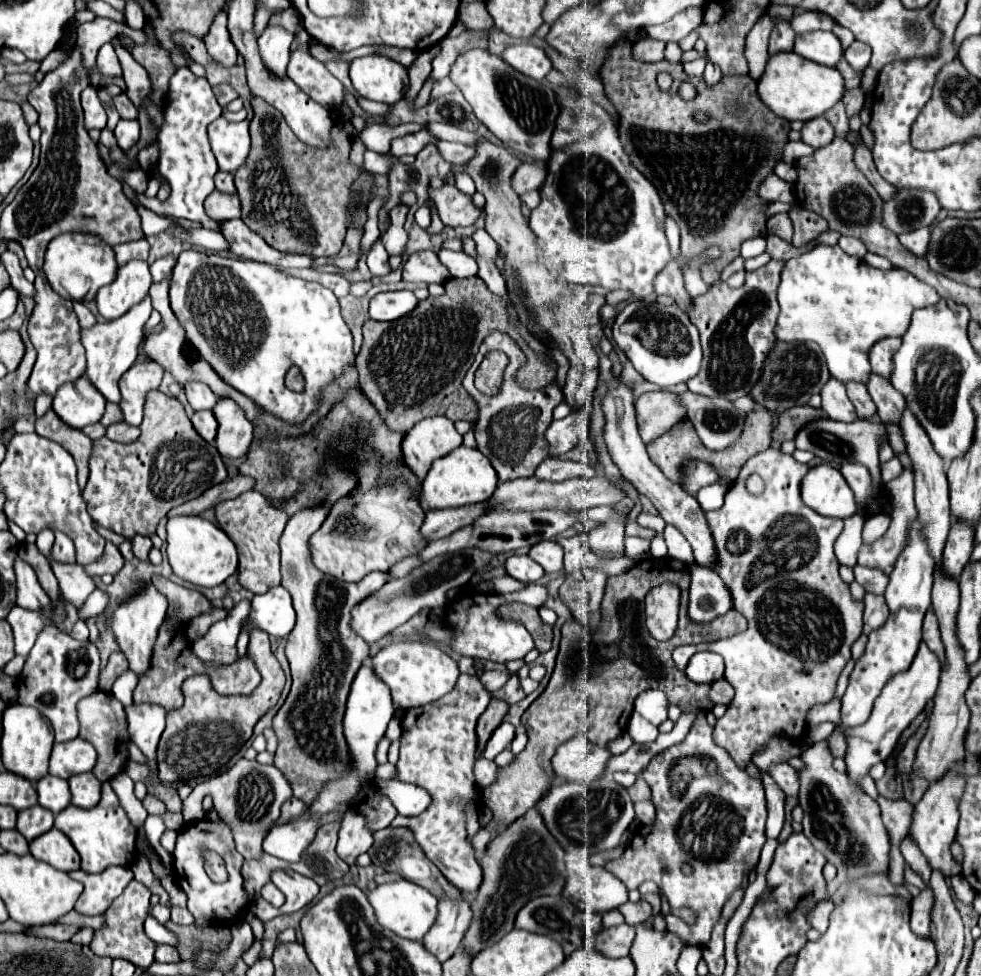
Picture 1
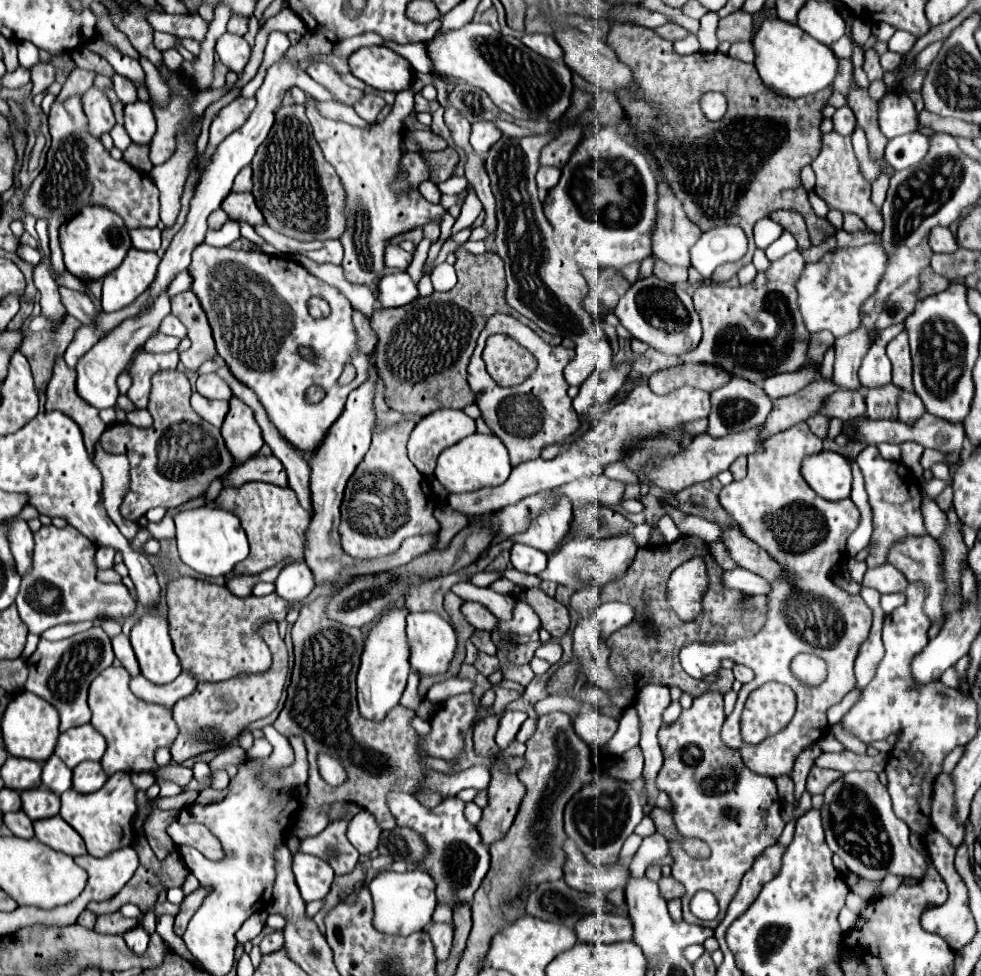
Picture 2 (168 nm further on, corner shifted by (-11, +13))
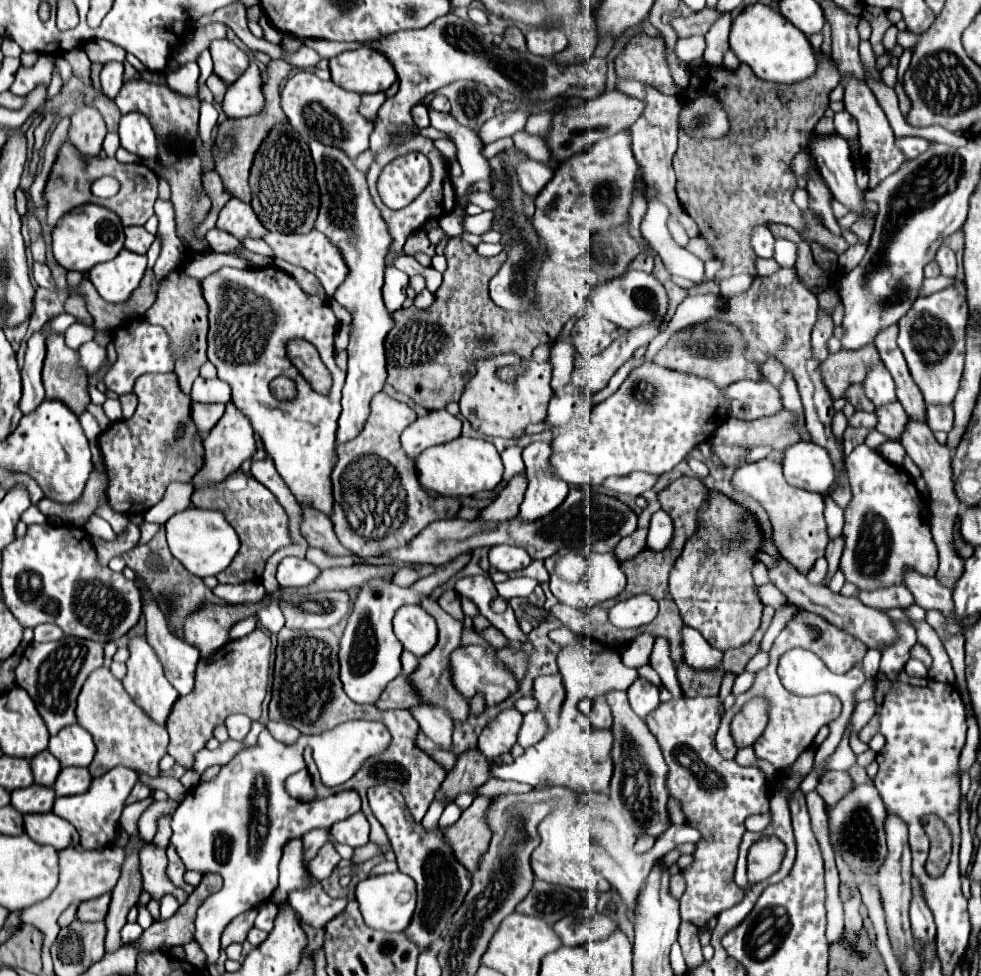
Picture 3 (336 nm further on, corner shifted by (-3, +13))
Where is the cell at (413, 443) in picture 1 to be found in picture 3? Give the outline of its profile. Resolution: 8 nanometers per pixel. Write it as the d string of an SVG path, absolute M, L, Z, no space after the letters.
M446 409L428 411L402 431L402 449L408 453L408 457L416 459L424 449L460 437L460 429L462 421L450 415Z

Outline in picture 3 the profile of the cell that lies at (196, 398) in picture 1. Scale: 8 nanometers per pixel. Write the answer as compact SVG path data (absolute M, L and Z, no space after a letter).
M198 377L192 387L192 401L198 403L228 403L230 387L220 379L202 379Z

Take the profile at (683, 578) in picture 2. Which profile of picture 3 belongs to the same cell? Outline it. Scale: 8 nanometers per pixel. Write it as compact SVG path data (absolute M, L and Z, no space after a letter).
M708 489L708 499L706 499L704 507L700 509L698 521L700 521L700 527L686 541L684 551L678 557L678 561L670 573L670 593L672 593L674 603L680 609L682 621L688 627L700 631L714 649L720 649L720 651L738 649L752 639L752 635L760 627L760 619L762 619L764 605L758 597L758 587L752 581L752 567L756 565L756 555L760 553L760 549L764 545L762 529L760 529L760 523L756 521L756 517L746 507L738 505L730 497L726 497L714 489Z

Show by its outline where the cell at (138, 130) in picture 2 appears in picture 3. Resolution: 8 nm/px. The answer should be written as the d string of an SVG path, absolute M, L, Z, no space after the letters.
M140 113L122 115L118 135L120 135L120 145L126 151L138 155L142 161L158 157L156 135L152 133L152 127L148 125L148 121L140 117Z

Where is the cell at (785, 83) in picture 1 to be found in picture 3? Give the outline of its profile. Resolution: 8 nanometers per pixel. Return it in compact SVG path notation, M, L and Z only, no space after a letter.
M762 3L744 7L742 13L732 21L730 49L764 81L796 83L800 79L812 77L816 71L816 55L806 35L788 19L784 19L776 9Z

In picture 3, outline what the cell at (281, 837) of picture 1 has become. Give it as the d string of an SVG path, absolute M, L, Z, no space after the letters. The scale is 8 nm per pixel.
M466 551L458 557L454 557L454 561L448 561L444 565L440 565L432 575L422 577L420 581L416 581L412 587L398 587L394 583L388 583L384 579L370 579L366 581L360 589L358 595L352 603L352 613L348 617L344 635L340 639L340 681L344 685L346 695L356 701L356 703L374 703L380 693L384 691L384 687L400 675L402 667L400 667L400 641L396 639L394 631L392 631L392 617L394 613L408 603L420 603L422 595L430 595L436 587L444 585L450 577L454 577L460 569L464 569L468 565L472 557L472 551Z

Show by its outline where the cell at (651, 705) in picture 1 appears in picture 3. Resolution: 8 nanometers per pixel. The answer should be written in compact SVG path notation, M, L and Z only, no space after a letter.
M636 677L636 681L632 683L632 687L626 689L628 695L628 703L632 707L632 711L638 717L646 717L652 709L656 709L656 705L660 703L658 699L658 687L652 685L648 679L644 677Z

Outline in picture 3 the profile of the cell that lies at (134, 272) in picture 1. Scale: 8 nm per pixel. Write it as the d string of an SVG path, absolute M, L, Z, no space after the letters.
M122 249L112 261L94 265L88 275L100 297L108 303L124 303L140 285L146 271L146 255Z

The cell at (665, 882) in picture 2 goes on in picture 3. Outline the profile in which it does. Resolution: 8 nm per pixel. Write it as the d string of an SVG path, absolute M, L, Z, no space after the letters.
M678 871L676 875L672 875L672 881L670 881L670 893L672 893L676 899L680 899L682 893L684 893L684 889L686 889L686 881L684 881L682 873Z

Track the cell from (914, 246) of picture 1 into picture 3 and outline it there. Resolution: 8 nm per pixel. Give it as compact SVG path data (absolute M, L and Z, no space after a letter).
M942 245L942 247L938 249L938 253L936 253L936 263L940 265L940 273L942 273L944 277L954 279L954 275L956 275L956 257L954 257L954 253L952 253L946 245Z

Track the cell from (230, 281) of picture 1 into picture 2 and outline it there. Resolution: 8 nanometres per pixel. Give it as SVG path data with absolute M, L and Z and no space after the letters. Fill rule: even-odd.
M200 243L192 253L192 263L188 271L192 275L192 293L198 297L212 327L216 351L230 365L232 375L244 381L244 385L248 385L256 395L260 395L260 403L264 405L272 423L276 423L276 427L280 429L282 437L288 437L288 441L300 451L316 449L328 425L332 425L332 421L336 421L336 417L342 413L348 393L360 387L360 383L364 383L370 373L370 355L358 349L358 335L352 323L354 309L350 301L336 287L318 279L300 263L284 257L266 255L260 251L242 251L232 247L212 247ZM312 297L322 297L330 301L332 313L328 317L314 319L308 313L308 301ZM302 347L312 349L314 357L304 359L300 355ZM348 363L356 367L358 375L352 383L340 387L338 377L342 375ZM312 385L320 385L326 389L326 397L320 403L306 401L306 389Z

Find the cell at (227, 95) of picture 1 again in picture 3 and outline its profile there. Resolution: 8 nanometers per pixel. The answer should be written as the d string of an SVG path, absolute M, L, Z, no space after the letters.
M210 75L210 79L208 79L208 89L212 91L212 95L214 95L214 101L220 105L222 103L222 99L224 99L224 93L226 93L226 83L218 77L218 75Z

